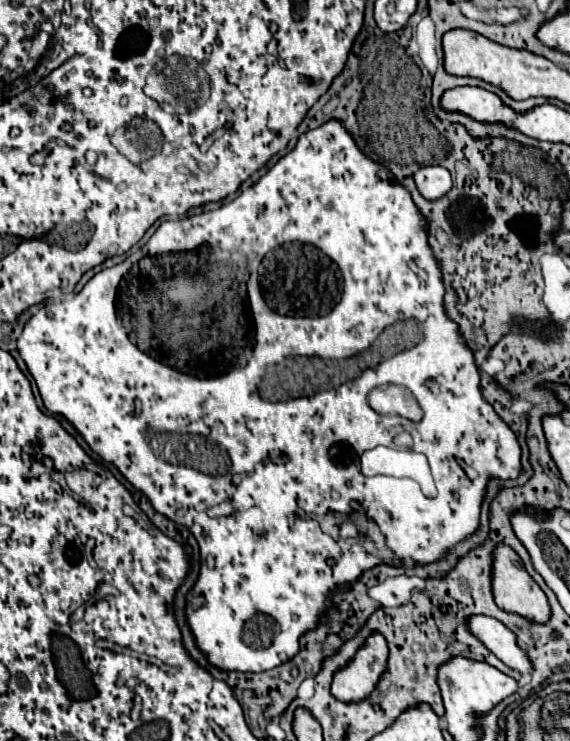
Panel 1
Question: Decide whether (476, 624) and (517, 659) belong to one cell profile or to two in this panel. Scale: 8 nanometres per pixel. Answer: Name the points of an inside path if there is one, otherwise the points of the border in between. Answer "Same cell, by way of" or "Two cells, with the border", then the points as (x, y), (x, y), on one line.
Same cell, by way of (499, 636)

